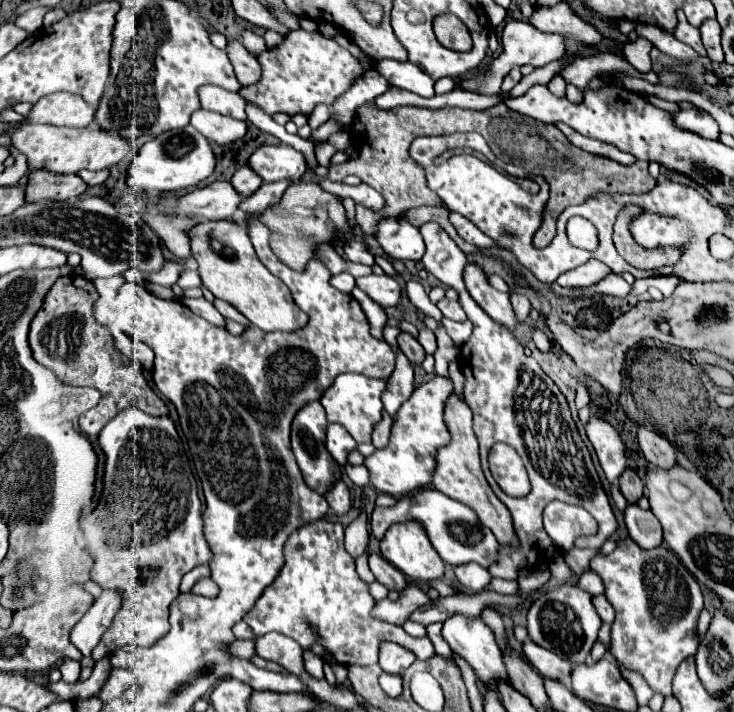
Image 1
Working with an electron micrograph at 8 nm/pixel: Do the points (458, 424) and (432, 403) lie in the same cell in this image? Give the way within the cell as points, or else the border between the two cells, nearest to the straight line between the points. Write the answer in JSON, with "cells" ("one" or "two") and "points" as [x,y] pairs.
{"cells":"two","points":[[431,487],[433,471],[436,470],[437,451],[448,445],[450,441],[450,433],[444,420],[444,406],[447,397],[454,392]]}

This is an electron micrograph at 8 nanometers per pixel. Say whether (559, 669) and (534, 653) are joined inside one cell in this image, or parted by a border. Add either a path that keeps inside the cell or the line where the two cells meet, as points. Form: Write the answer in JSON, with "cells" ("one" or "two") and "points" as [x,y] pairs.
{"cells":"one","points":[[547,664]]}

